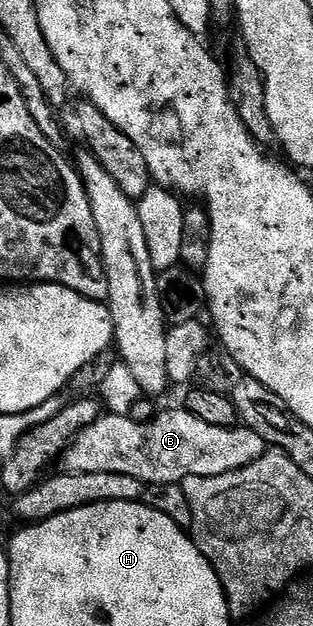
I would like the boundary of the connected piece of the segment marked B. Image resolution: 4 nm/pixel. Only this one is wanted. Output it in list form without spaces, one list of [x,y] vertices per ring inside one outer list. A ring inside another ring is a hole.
[[[187,408],[180,410],[161,409],[156,417],[148,422],[139,422],[127,414],[111,412],[101,413],[90,425],[82,427],[72,438],[70,445],[63,451],[62,461],[65,471],[98,472],[110,470],[119,474],[137,478],[141,484],[158,482],[180,482],[190,474],[224,474],[227,470],[237,470],[239,466],[253,462],[266,452],[265,435],[249,426],[219,426],[208,424],[198,416],[191,414]]]

